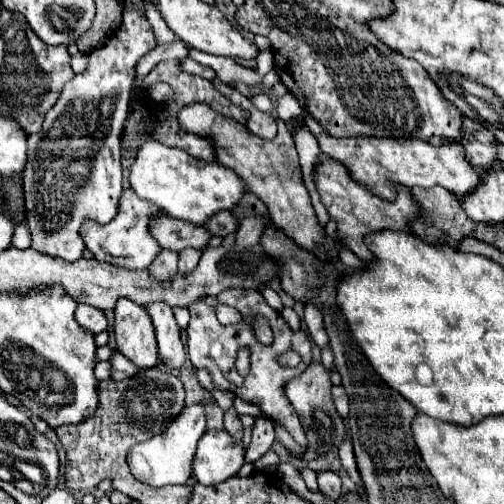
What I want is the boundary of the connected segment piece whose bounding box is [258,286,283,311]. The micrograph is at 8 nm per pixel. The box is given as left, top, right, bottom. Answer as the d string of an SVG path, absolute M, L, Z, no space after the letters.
M263 286L259 287L259 292L263 295L265 301L269 306L277 311L281 311L283 309L283 304L279 295L270 287Z

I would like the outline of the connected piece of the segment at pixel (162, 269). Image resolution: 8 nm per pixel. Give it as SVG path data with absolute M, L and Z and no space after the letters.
M165 249L165 263L159 263L161 259L157 259L155 263L151 263L149 265L149 271L153 273L153 277L155 279L161 279L161 281L165 281L167 277L173 277L173 273L177 271L177 261L179 261L179 253L175 253L175 251L169 251L169 249Z

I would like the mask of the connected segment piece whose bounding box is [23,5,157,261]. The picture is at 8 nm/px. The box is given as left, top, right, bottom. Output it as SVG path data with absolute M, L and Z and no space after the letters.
M123 9L121 27L95 51L89 53L89 63L83 73L77 73L69 85L61 91L61 97L53 109L45 115L43 129L37 135L29 135L29 159L23 171L23 189L25 189L25 207L27 207L27 225L31 229L33 243L31 247L39 253L61 257L65 261L81 259L85 243L79 235L79 227L85 217L91 217L99 223L107 223L117 215L117 203L123 189L123 171L121 171L121 131L123 119L129 109L129 93L135 81L135 67L139 59L157 45L153 29L145 15L135 9Z

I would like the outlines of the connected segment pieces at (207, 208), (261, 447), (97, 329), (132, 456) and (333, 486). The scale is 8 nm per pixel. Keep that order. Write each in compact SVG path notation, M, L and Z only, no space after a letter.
M147 139L139 149L131 165L129 185L139 197L159 205L167 215L191 221L195 225L203 225L209 217L213 217L213 213L233 211L247 193L243 179L239 179L235 171L219 163L199 161L187 151L171 149L153 139Z
M257 417L255 427L253 427L253 439L251 439L251 445L247 447L245 461L253 463L253 461L261 459L271 449L273 441L275 441L273 421L269 417Z
M79 305L77 311L75 311L75 317L77 317L77 323L91 331L91 333L101 333L107 329L107 317L101 309L97 307L89 307L89 305Z
M199 401L195 405L187 405L165 429L165 433L151 437L149 441L141 441L133 445L129 451L127 463L135 479L151 487L165 487L165 485L185 485L191 479L191 465L197 449L197 441L205 433L205 405Z
M319 471L317 473L317 481L319 481L319 489L323 495L331 497L331 499L339 499L341 497L341 477L333 471Z

